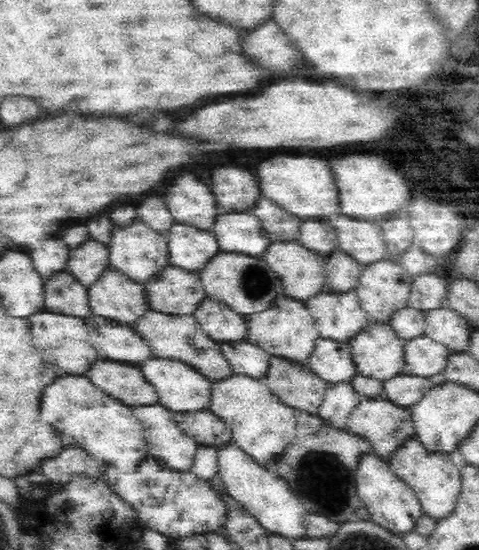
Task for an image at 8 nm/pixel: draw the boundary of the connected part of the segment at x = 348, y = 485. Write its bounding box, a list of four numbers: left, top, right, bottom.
[272,409,374,522]

